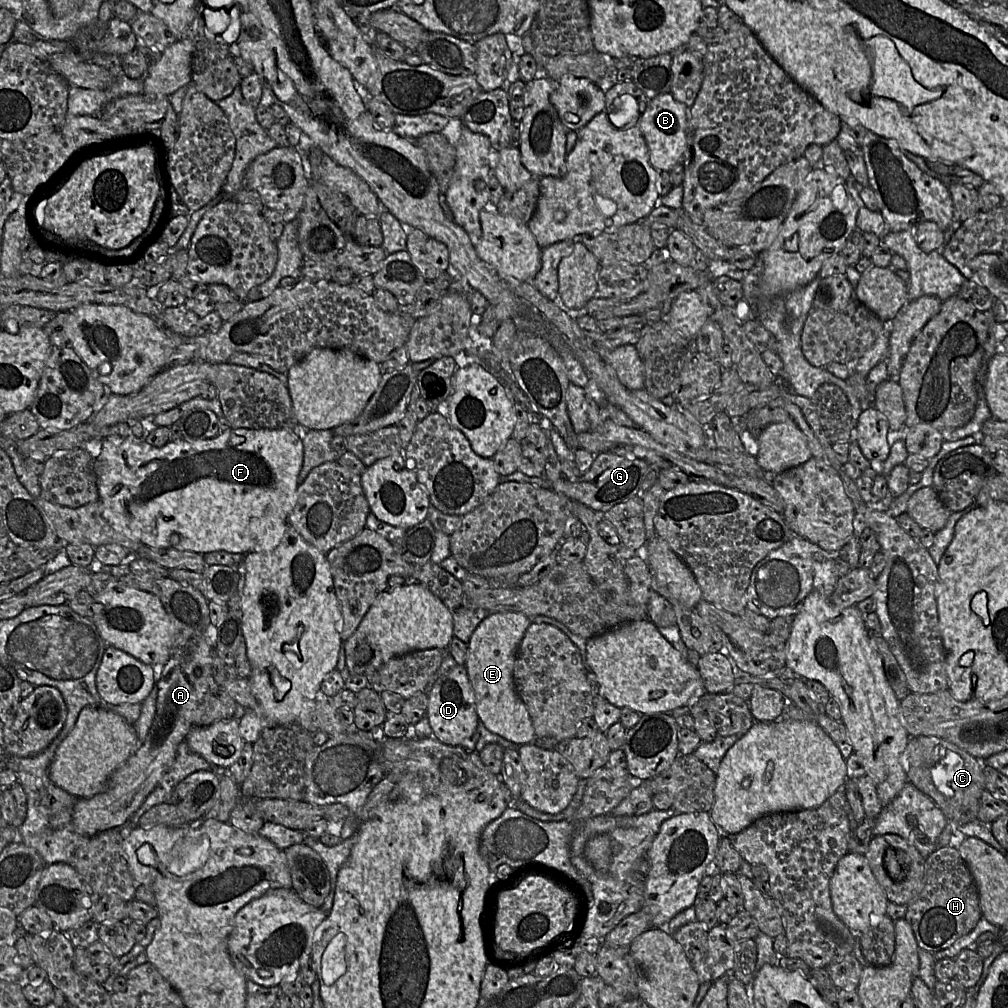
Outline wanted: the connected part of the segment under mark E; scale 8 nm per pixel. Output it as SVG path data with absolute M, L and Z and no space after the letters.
M504 611L490 614L473 632L465 662L479 720L491 733L517 746L536 741L530 714L516 691L513 678L518 647L531 623L531 619L521 613Z

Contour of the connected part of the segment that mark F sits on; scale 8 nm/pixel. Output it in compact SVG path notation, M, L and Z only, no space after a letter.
M302 428L295 429L229 429L214 438L196 441L169 441L163 447L154 447L135 437L109 435L103 439L102 449L94 460L99 500L103 506L104 519L118 532L143 545L160 548L174 548L179 551L193 551L205 554L213 551L226 551L246 555L250 552L273 550L282 539L288 525L288 516L292 511L298 489L298 475L303 464Z

